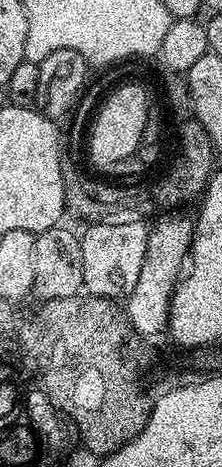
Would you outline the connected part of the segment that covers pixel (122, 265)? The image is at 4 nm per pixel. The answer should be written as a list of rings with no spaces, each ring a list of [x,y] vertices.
[[[145,222],[98,223],[89,224],[85,229],[88,230],[80,237],[84,289],[94,297],[127,298],[128,293],[134,291],[134,283],[138,283],[138,274],[142,271],[142,259],[146,259],[149,226]]]

